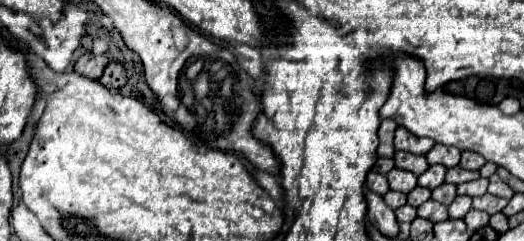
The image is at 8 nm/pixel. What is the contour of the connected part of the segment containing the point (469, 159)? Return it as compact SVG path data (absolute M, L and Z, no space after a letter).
M463 150L461 152L461 162L459 166L465 170L479 170L485 164L485 158L481 154L475 154L471 150Z

